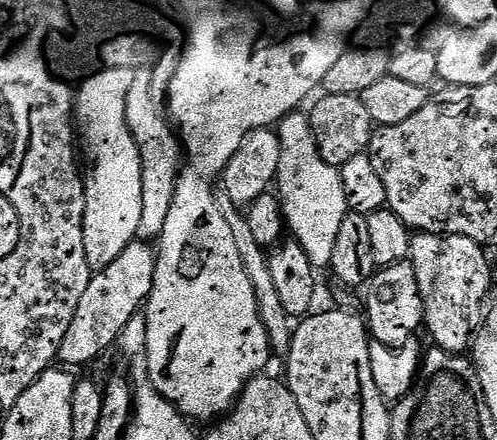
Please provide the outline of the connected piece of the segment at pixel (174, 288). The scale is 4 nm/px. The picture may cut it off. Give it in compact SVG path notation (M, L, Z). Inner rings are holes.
M248 48L234 53L202 49L195 55L194 71L190 66L180 65L172 77L169 90L170 114L173 119L175 114L174 122L185 148L186 159L185 166L179 172L179 180L175 183L175 196L173 205L169 205L169 217L165 217L165 229L157 240L153 289L145 304L145 366L148 380L157 393L161 393L161 397L165 397L191 421L215 421L226 415L239 400L245 385L256 375L266 372L267 362L273 359L253 285L237 253L233 232L226 224L220 200L215 199L217 180L251 132L276 126L277 121L295 110L321 85L320 74L312 73L308 68L297 72L270 59L249 61L249 54Z

